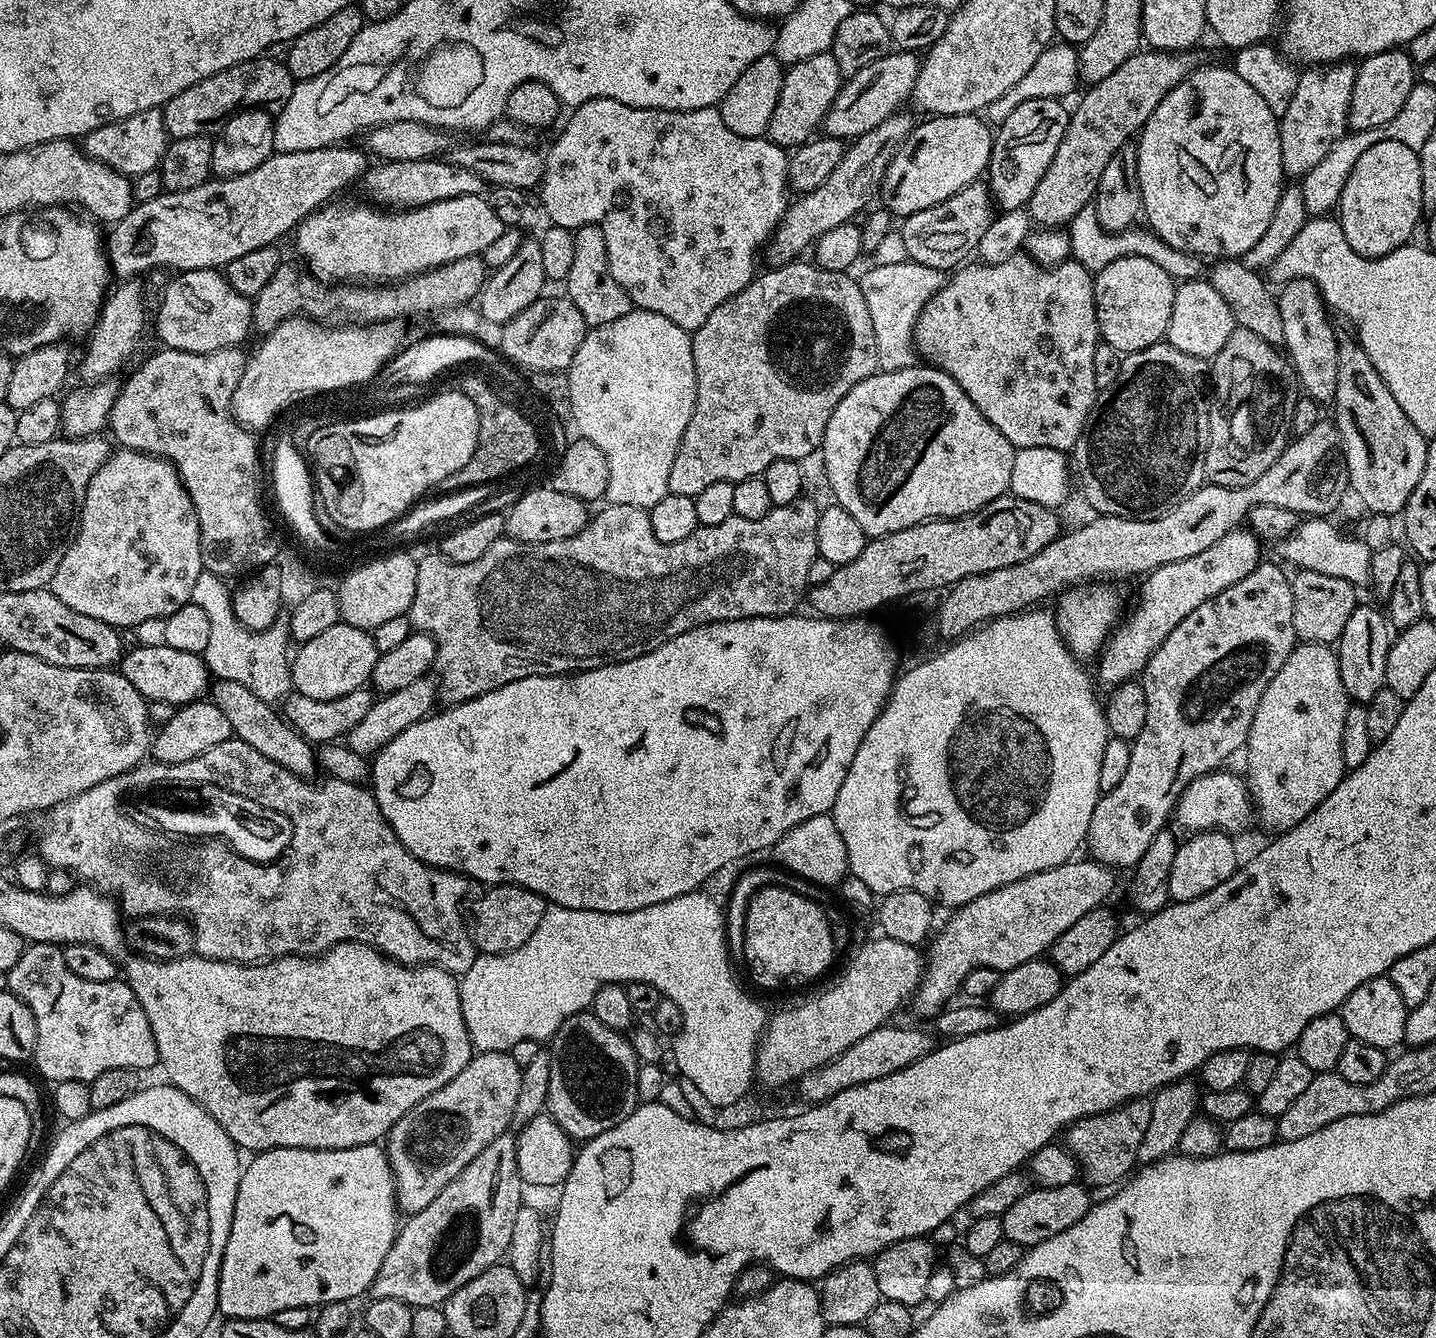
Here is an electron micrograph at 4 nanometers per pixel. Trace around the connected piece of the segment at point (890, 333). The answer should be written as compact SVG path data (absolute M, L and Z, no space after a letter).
M908 261L891 266L873 265L858 279L874 327L877 367L885 372L911 367L916 359L913 340L916 320L926 302L944 285L945 271Z

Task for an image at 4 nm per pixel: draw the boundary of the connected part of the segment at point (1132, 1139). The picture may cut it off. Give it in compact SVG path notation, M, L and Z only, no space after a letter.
M1151 1099L1128 1100L1119 1108L1093 1116L1083 1116L1081 1120L1068 1125L1066 1147L1076 1157L1079 1171L1089 1185L1097 1184L1100 1188L1107 1184L1119 1185L1137 1167L1138 1146L1142 1146L1142 1138L1146 1138L1151 1109Z

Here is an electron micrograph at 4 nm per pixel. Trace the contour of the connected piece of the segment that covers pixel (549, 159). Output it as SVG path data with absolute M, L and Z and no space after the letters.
M594 98L585 104L577 104L571 109L572 117L564 124L564 129L556 136L556 141L546 148L544 158L544 176L540 179L538 193L540 204L549 216L553 225L572 228L581 224L599 224L606 238L606 254L610 274L614 274L614 282L626 290L636 308L644 308L647 312L662 314L662 318L670 318L674 326L682 326L689 334L696 331L734 294L746 287L753 276L757 275L756 255L772 239L772 233L780 224L790 205L790 181L788 179L789 153L773 144L764 136L743 136L734 134L726 122L722 122L719 107L699 108L689 112L671 112L661 108L635 108L622 102L614 102L614 98Z

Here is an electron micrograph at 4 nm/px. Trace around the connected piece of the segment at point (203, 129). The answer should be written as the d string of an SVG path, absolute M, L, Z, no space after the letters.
M268 55L257 56L255 60L247 60L238 66L230 66L226 70L218 70L218 74L210 74L210 78L202 78L202 82L194 82L182 94L170 98L170 102L162 105L166 130L172 140L178 138L211 137L219 133L220 128L235 112L245 108L271 109L271 104L282 106L290 98L294 81L287 64L271 60Z

